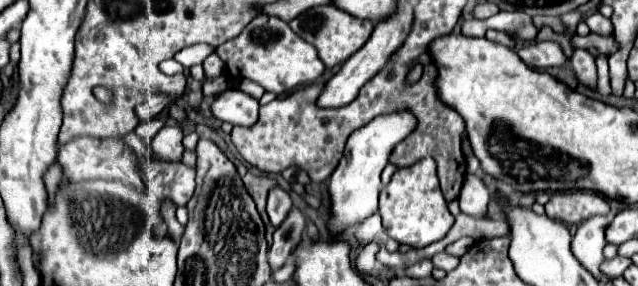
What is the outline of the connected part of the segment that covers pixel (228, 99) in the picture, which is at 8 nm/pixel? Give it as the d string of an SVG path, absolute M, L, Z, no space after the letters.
M229 88L215 96L211 102L211 112L221 122L231 122L237 126L253 126L257 122L259 102L235 88Z

